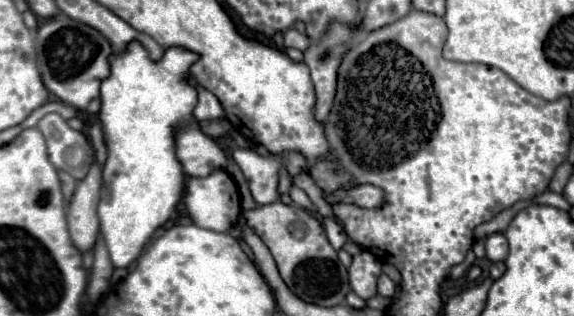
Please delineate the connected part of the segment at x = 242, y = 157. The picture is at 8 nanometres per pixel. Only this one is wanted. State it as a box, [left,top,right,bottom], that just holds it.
[225,147,283,205]

